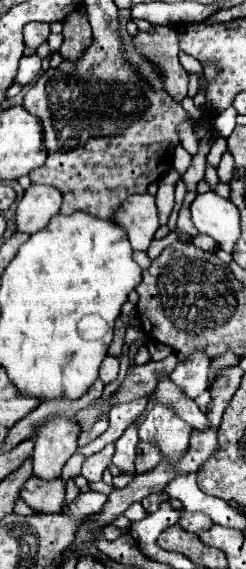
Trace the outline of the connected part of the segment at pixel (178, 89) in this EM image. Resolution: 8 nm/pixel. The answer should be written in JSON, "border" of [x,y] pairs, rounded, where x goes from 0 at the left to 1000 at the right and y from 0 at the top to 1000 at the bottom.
{"border":[[[622,46],[614,56],[557,56],[549,63],[549,81],[557,84],[630,84],[630,91],[606,91],[581,98],[622,109],[671,144],[671,162],[736,179],[760,169],[760,148],[768,148],[768,130],[728,109],[728,74],[720,74],[720,53],[687,46]]]}

